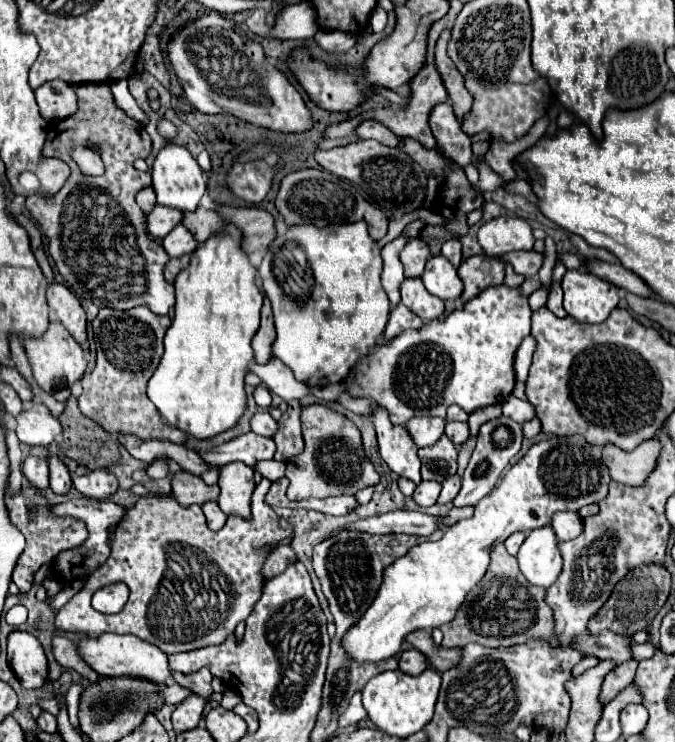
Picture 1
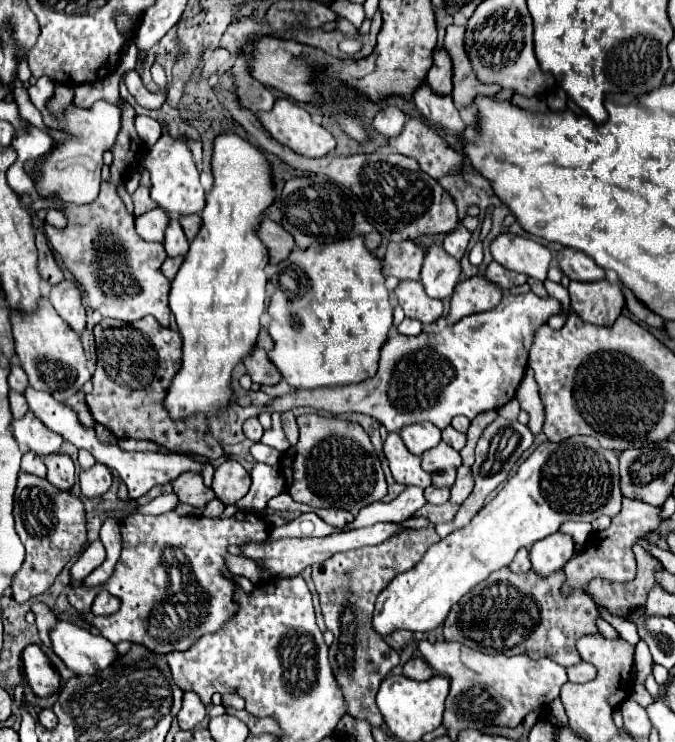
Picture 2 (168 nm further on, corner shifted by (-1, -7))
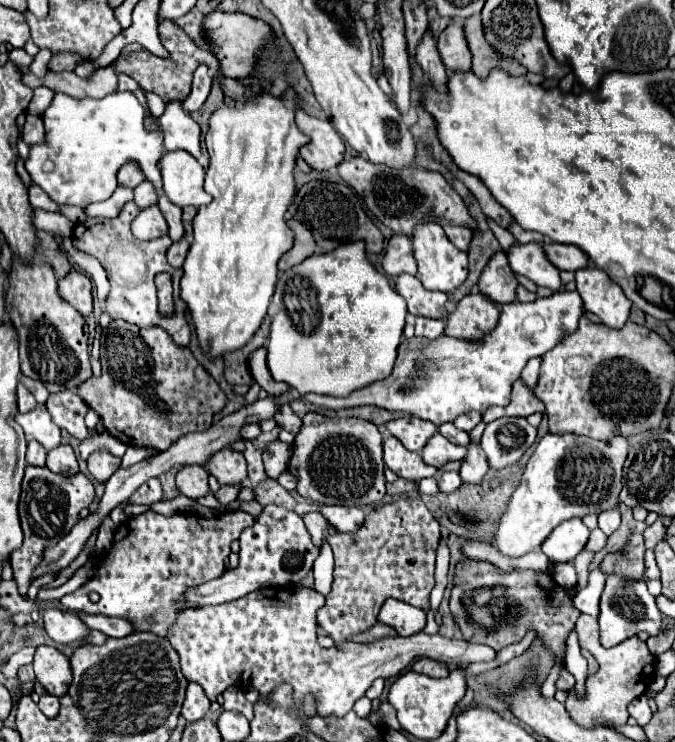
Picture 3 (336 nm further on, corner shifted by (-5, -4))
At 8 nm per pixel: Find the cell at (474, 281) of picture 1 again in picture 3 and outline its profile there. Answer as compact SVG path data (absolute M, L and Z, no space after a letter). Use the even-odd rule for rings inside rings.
M472 292L464 296L456 310L448 316L448 324L444 334L460 340L480 340L486 332L492 332L498 324L498 308L480 292Z

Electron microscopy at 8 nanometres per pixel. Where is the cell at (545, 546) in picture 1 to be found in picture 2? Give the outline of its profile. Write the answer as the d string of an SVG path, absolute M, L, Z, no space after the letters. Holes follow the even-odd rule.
M554 533L548 539L542 539L540 543L534 543L530 547L532 569L542 577L560 571L572 555L574 555L574 543L568 535L562 533Z

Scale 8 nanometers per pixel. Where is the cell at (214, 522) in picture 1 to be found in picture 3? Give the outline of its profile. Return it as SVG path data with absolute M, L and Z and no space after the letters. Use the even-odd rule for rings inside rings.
M220 486L220 490L216 492L216 498L218 498L218 502L220 502L222 506L228 506L230 502L234 502L234 500L238 498L240 490L242 490L242 488L228 488L228 486Z

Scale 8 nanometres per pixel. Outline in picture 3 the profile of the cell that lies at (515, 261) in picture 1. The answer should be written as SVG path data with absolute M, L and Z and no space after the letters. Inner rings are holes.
M496 252L490 258L486 268L482 270L478 288L486 298L490 298L496 304L516 302L518 282L514 278L514 272L508 266L508 260L504 258L504 252Z

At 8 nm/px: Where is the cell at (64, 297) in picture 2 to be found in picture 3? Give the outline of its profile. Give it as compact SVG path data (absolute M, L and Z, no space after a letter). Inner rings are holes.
M70 270L68 276L58 280L58 292L82 316L88 316L92 312L92 282L86 274Z

